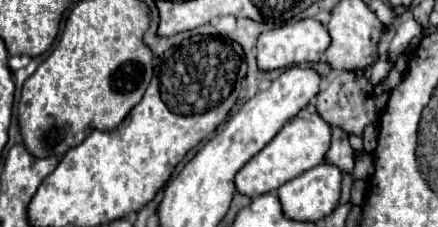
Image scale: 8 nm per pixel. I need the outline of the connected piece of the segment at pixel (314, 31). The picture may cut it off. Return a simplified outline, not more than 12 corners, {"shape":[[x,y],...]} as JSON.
{"shape":[[300,19],[258,37],[258,67],[274,71],[324,57],[330,35]]}

